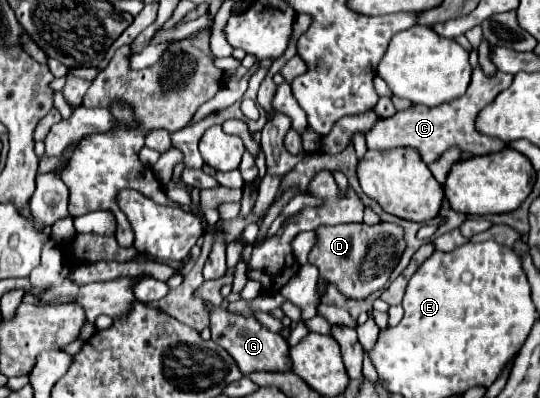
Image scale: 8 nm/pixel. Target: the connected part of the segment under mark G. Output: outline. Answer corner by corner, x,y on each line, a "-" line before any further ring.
209,304
209,310
211,310
211,324
209,324
211,340
221,344
237,360
237,364
245,376
249,372
257,372
257,370
265,370
265,372
289,372
291,370
289,344
285,342
285,338
269,332
265,326
261,326
253,318
229,314
221,306

